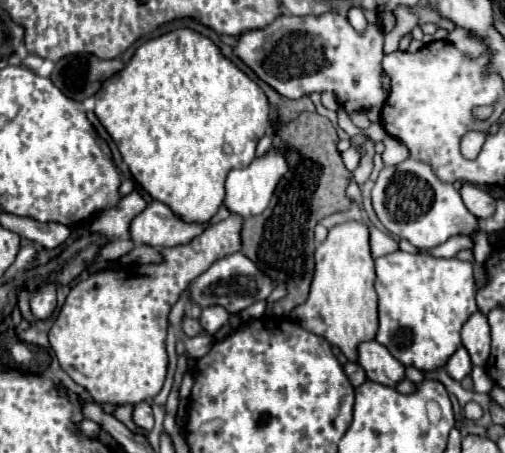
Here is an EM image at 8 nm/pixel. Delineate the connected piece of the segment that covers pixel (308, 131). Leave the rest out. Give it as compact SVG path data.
M301 113L289 123L281 123L277 117L273 117L271 127L275 131L273 147L285 155L289 169L281 177L281 183L277 185L269 207L261 215L243 221L241 253L249 257L261 273L269 275L273 285L283 283L287 287L287 295L275 303L275 313L285 317L293 307L305 303L309 295L315 271L315 225L331 213L347 211L351 205L345 197L345 187L351 173L345 169L343 159L335 147L337 133L327 117L321 117L317 113Z

